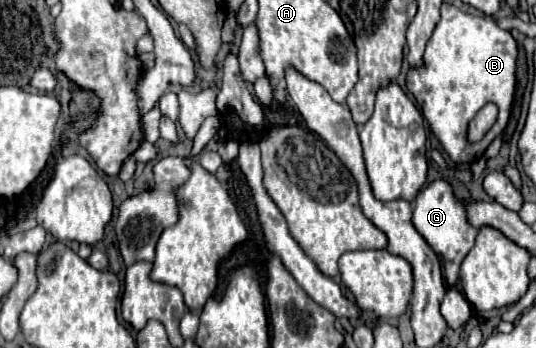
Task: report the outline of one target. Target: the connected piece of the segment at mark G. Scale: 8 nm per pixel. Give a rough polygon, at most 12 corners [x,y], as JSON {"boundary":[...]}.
{"boundary":[[443,179],[417,195],[413,225],[439,255],[447,287],[479,229]]}

